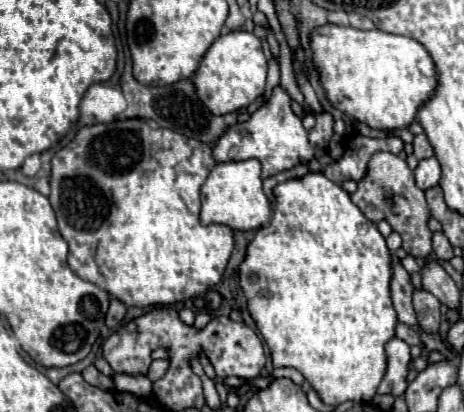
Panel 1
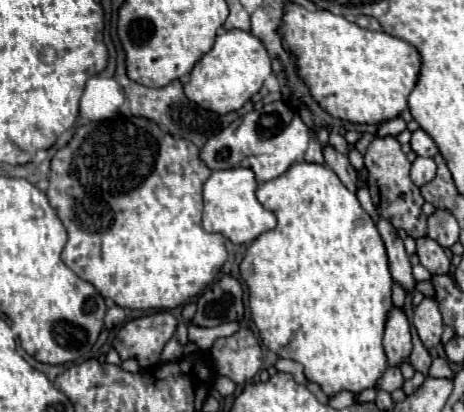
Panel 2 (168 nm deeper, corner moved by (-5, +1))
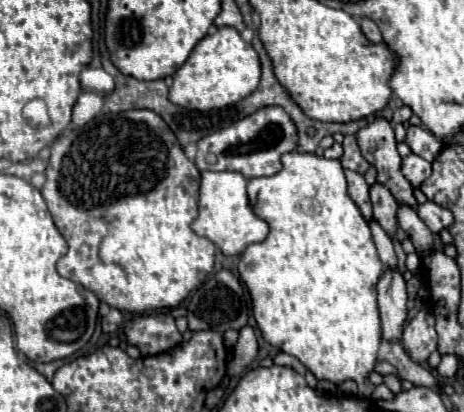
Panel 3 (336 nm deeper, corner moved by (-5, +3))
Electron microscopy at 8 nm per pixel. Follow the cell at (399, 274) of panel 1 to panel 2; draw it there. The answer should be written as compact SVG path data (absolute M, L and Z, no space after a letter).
M385 219L377 221L377 229L383 237L383 243L385 243L385 249L387 249L387 255L389 255L389 269L391 269L393 281L399 283L407 293L413 293L417 281L411 273L411 263L409 263L409 257L405 253L401 237L393 229L393 225Z

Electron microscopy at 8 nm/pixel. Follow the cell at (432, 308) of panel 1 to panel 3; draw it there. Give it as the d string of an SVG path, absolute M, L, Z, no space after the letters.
M421 309L411 323L403 329L401 335L401 345L409 353L409 357L423 365L429 355L437 349L437 333L435 333L435 319L429 311Z

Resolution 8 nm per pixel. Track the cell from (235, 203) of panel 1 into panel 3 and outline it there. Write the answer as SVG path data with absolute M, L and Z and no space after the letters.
M203 171L201 173L199 215L193 221L191 229L197 235L213 241L223 255L239 255L245 251L247 245L263 241L269 233L269 225L253 215L245 187L247 187L247 179L241 173L233 173L233 171L221 171L221 173Z

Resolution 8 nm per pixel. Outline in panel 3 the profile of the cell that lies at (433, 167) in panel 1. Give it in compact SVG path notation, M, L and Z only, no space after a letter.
M411 153L411 155L407 155L407 157L403 159L401 171L403 171L403 175L409 179L409 183L411 183L413 187L419 187L419 185L431 175L431 163L425 161L423 157Z

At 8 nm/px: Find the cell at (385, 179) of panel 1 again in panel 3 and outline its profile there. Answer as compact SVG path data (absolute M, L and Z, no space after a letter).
M375 117L369 125L355 133L361 155L377 167L377 181L385 183L397 203L409 203L417 207L411 183L401 173L401 157L397 153L397 141L393 127L387 119Z

